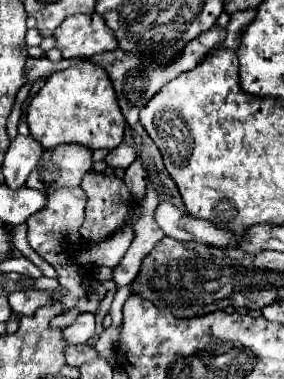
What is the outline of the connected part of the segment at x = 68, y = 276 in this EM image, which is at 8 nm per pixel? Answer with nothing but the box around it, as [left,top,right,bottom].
[28,188,90,312]

